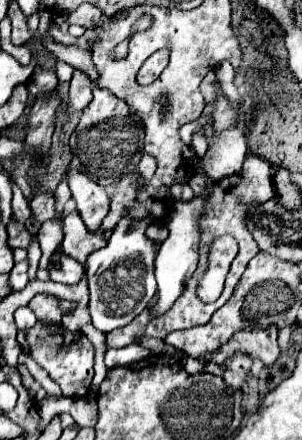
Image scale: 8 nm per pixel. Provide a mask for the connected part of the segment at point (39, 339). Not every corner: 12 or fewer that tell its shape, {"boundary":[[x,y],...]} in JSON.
{"boundary":[[61,324],[27,330],[29,356],[65,396],[85,396],[95,346]]}

